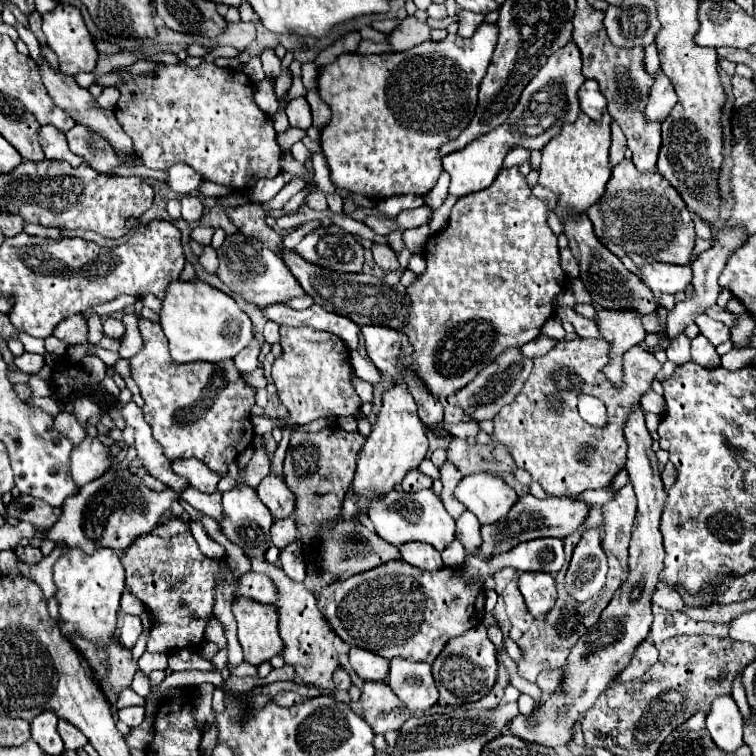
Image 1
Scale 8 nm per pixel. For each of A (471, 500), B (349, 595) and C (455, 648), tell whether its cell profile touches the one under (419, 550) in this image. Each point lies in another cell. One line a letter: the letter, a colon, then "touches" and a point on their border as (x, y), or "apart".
A: apart
B: touches (419, 567)
C: apart

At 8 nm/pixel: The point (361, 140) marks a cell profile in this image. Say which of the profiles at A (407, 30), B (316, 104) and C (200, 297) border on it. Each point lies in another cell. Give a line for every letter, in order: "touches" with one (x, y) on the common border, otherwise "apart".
A: touches (412, 47)
B: touches (328, 108)
C: apart

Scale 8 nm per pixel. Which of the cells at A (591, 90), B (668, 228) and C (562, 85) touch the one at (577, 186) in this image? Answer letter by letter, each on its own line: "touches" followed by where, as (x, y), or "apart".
A: touches (591, 118)
B: touches (604, 193)
C: touches (560, 131)

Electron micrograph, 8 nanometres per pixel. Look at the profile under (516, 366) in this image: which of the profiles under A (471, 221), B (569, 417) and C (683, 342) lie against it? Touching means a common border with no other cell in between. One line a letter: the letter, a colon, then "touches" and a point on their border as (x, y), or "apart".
A: touches (483, 369)
B: touches (518, 393)
C: apart

